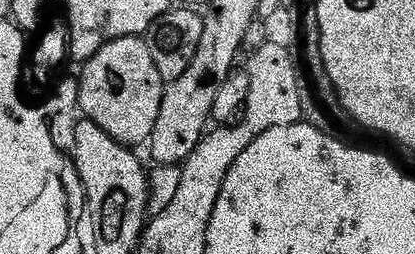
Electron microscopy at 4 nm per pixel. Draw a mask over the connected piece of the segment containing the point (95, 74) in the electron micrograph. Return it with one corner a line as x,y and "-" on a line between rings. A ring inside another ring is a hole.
122,37
116,41
109,42
105,47
101,47
101,51
97,51
97,55
93,55
82,66
83,74
77,77
79,82
79,113
84,118
93,123
97,123
97,127
101,127
101,131
105,131
113,139
117,139
117,143
128,147
146,146
153,135
153,127
157,127
157,115
161,115
161,99
163,98
163,91
165,82
161,79
161,75
157,71
157,63
153,63
153,55
149,55
149,47
143,37

